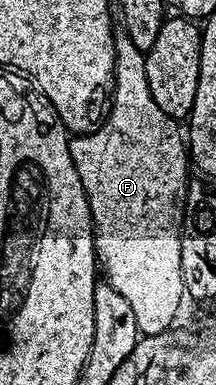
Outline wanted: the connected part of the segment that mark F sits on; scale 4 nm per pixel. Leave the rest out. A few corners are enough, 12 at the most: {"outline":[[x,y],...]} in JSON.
{"outline":[[116,38],[112,101],[69,141],[103,277],[173,329],[190,154]]}

